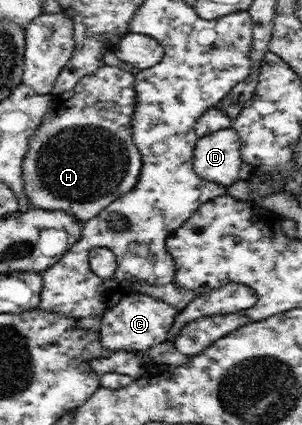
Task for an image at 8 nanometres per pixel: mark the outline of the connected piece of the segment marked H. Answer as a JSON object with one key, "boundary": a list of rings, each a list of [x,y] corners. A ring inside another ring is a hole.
{"boundary":[[[106,64],[81,78],[72,90],[52,95],[47,114],[30,137],[22,163],[23,191],[34,207],[63,210],[85,223],[98,216],[120,195],[134,190],[143,165],[142,155],[133,141],[131,125],[136,97],[135,74]]]}

